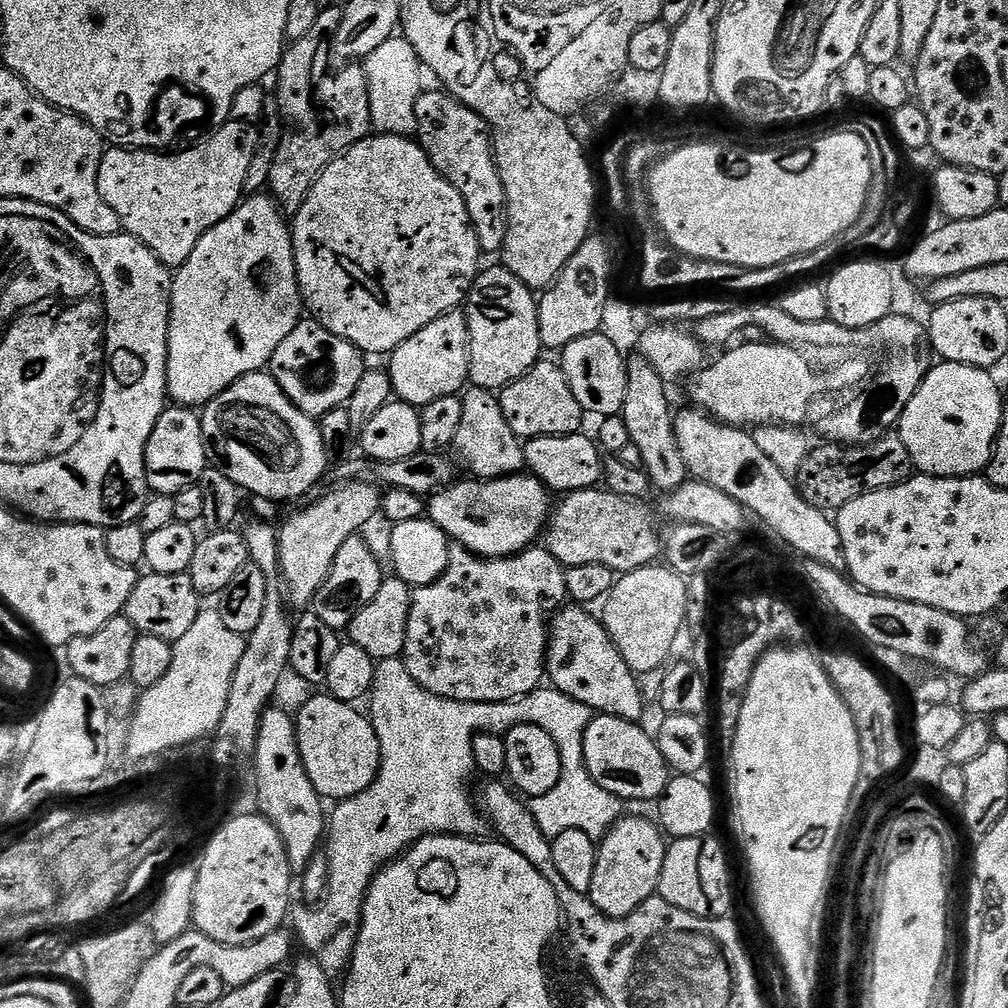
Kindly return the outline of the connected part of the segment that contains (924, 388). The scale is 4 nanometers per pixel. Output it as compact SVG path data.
M936 362L928 369L926 378L918 386L914 398L906 402L906 410L900 415L898 435L910 450L913 469L925 476L974 476L983 473L992 460L996 435L1006 414L1000 388L993 373L987 368L975 368L958 362Z

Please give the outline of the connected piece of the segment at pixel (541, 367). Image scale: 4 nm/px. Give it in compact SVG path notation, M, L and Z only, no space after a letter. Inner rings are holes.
M548 358L541 359L525 376L502 389L499 398L510 430L514 430L521 441L539 436L574 436L583 429L580 427L584 424L586 413L578 398L574 398L574 390L570 390L566 382L563 367L559 363L551 364Z

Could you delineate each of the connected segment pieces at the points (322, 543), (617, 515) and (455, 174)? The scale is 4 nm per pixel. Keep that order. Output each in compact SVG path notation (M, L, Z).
M357 478L335 486L337 488L333 492L326 493L321 500L314 501L309 508L294 513L284 525L279 525L279 575L286 585L286 596L293 609L304 610L311 605L322 582L326 582L330 566L334 566L334 557L342 544L357 535L362 530L359 528L366 527L381 511L382 492L375 483Z
M603 487L583 488L577 492L569 492L563 497L560 505L551 509L547 525L542 533L543 547L548 553L563 564L565 568L574 566L610 566L617 574L632 572L635 568L646 568L653 563L655 556L662 552L662 536L656 533L656 524L652 516L643 508L640 500L627 500L605 490Z
M424 90L414 106L415 139L423 148L437 170L462 194L466 202L466 214L474 226L481 253L499 253L504 246L508 228L508 203L502 186L496 158L492 155L490 129L484 120L466 105L460 104L444 90Z

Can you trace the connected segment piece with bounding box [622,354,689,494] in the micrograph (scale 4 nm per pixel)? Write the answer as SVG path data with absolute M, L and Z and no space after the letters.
M636 354L627 361L626 398L622 413L626 422L626 430L630 430L632 444L638 446L642 453L642 467L648 474L651 487L661 488L664 494L673 492L680 484L689 479L686 462L682 462L682 452L674 438L672 421L674 408L668 405L668 396L664 393L666 382L650 366L650 362L643 356Z

